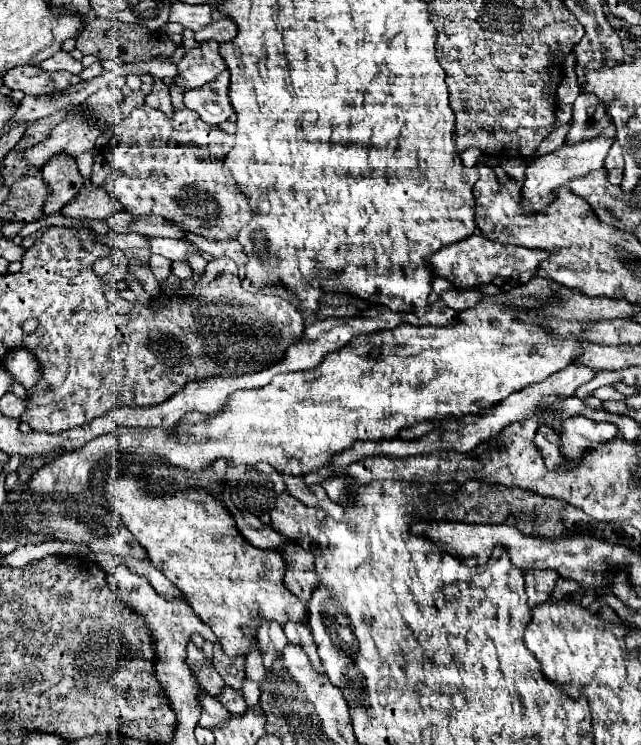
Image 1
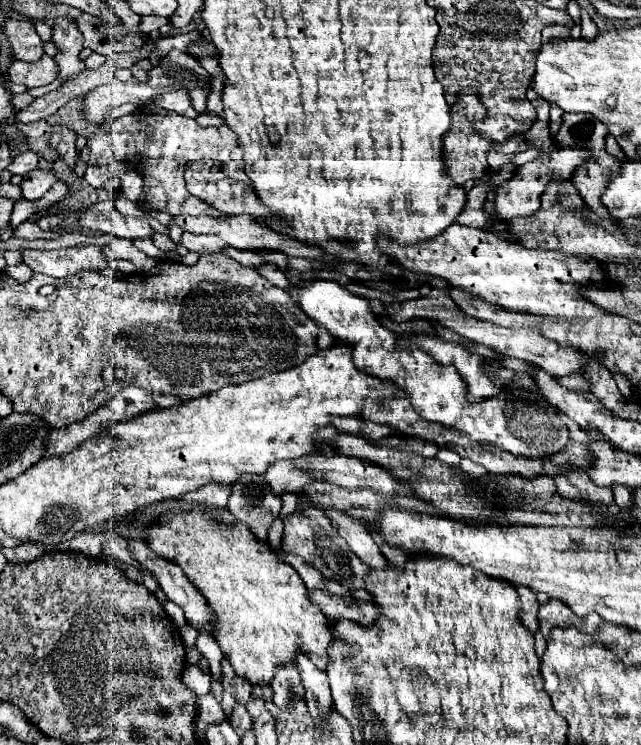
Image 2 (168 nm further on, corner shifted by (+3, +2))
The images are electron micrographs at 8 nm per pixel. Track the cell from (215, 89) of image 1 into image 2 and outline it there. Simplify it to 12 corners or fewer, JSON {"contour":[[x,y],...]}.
{"contour":[[179,88],[159,96],[157,104],[197,118],[191,90]]}

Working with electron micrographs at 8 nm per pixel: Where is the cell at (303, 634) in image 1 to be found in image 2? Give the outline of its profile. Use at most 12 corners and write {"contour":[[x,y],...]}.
{"contour":[[305,652],[297,668],[311,716],[333,706],[329,680]]}

